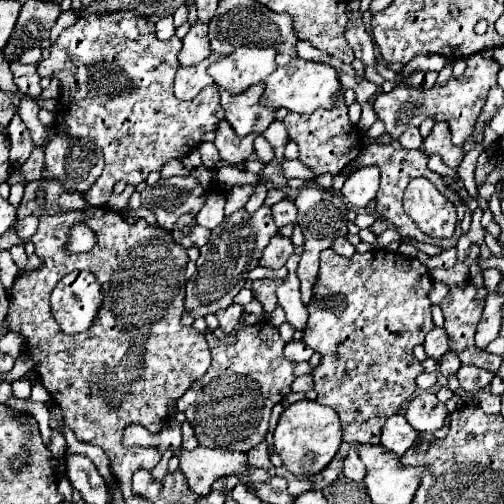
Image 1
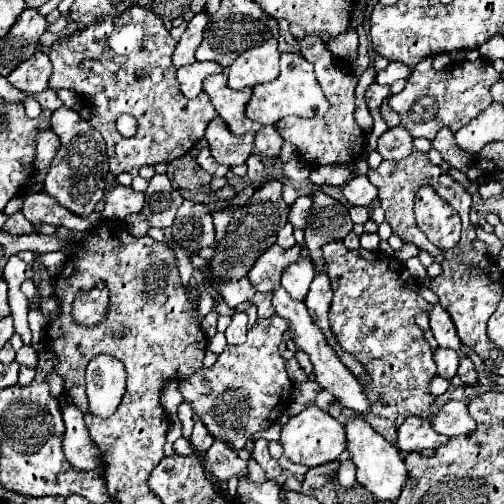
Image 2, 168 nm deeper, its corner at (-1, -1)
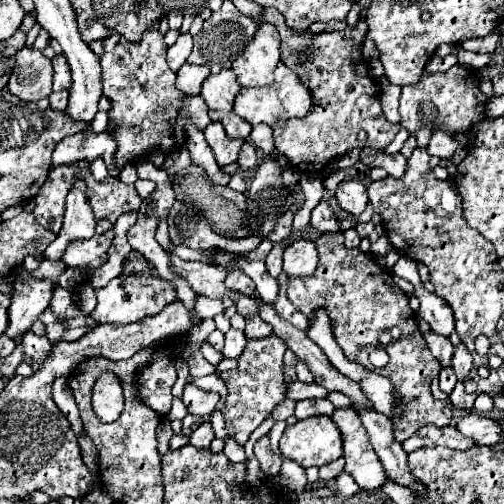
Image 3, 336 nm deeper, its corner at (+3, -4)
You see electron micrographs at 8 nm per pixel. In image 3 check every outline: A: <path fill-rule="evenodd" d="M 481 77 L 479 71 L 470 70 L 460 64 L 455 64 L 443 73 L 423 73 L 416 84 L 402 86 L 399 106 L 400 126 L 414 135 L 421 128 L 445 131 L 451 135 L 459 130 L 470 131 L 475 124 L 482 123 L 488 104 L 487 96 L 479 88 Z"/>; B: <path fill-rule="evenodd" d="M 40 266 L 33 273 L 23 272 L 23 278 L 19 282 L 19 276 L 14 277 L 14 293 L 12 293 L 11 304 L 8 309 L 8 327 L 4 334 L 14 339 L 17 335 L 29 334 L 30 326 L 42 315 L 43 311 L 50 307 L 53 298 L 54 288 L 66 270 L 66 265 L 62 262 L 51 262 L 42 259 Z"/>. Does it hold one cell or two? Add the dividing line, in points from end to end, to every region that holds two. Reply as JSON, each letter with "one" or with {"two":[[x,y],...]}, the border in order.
{"A":"one","B":{"two":[[30,273],[33,278],[47,278],[56,283]]}}

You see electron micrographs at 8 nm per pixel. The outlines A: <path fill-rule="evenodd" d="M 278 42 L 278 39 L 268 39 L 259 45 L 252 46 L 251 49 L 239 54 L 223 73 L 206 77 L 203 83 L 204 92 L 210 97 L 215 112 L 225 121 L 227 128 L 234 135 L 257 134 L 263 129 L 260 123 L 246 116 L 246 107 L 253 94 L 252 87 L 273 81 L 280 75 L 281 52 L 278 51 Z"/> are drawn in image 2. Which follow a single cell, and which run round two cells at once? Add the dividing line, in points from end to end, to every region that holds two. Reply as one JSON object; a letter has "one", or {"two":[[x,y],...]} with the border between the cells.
{"A":{"two":[[225,71],[225,82],[230,88],[242,89],[245,86],[251,87]]}}

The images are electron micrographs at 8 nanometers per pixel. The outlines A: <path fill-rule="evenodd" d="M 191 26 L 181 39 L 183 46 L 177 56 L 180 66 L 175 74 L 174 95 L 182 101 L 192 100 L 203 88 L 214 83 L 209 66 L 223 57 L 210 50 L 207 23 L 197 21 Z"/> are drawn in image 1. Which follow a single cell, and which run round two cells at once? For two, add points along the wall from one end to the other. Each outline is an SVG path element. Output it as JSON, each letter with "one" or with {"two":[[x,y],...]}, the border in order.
{"A":{"two":[[211,53],[193,65],[180,66]]}}

